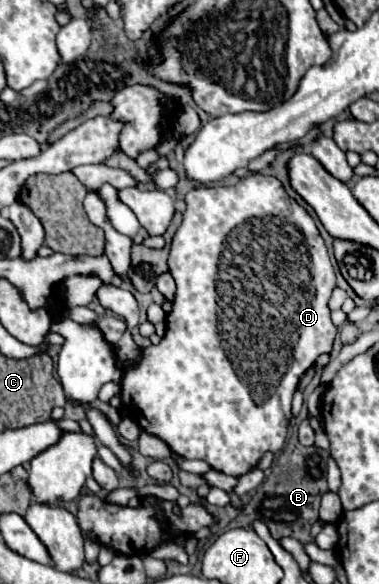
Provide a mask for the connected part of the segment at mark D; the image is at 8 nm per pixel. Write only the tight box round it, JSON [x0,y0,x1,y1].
[121,175,337,477]

